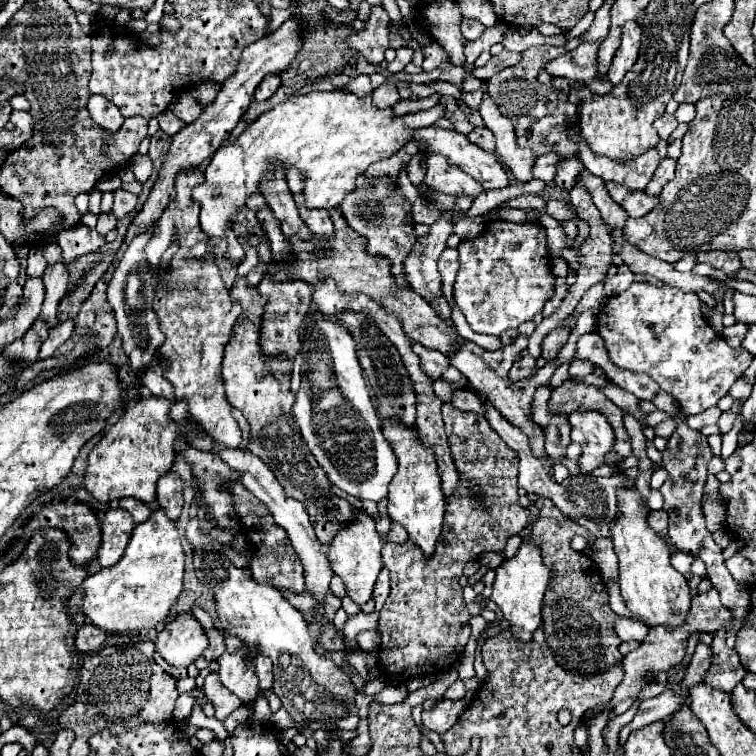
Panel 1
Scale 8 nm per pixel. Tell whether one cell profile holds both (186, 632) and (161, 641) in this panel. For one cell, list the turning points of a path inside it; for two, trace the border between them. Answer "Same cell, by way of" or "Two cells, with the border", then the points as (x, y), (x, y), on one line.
Same cell, by way of (164, 650)

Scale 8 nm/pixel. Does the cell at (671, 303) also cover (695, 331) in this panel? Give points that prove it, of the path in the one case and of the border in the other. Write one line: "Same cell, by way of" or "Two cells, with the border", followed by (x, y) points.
Same cell, by way of (686, 309)

